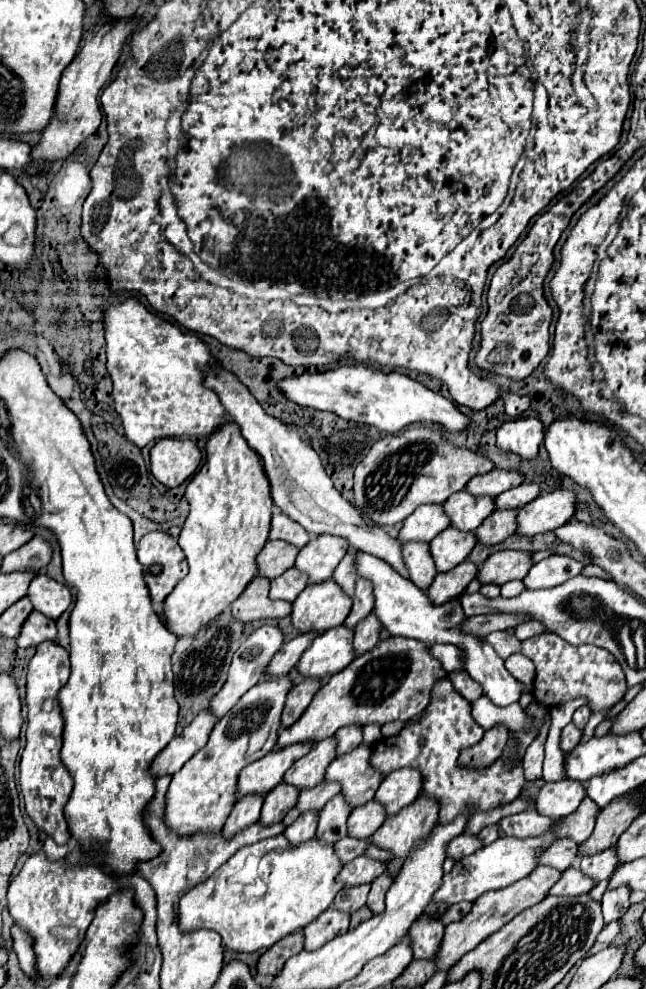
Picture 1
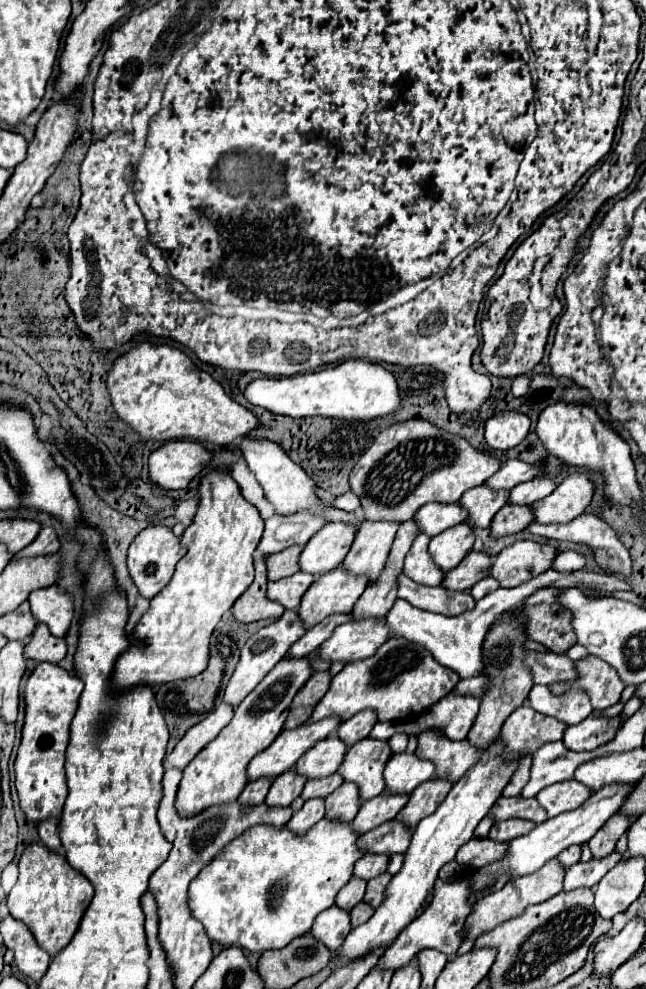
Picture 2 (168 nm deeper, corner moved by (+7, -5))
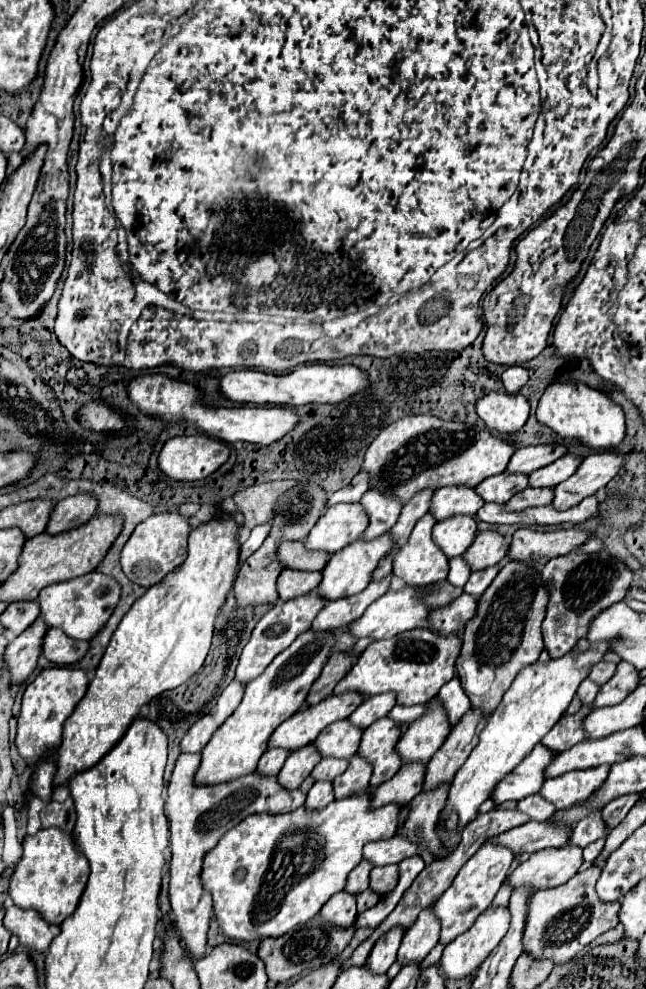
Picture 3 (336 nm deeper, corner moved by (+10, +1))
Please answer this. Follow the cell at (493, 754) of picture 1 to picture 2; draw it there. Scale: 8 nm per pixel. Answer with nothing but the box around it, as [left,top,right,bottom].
[467,603,533,747]

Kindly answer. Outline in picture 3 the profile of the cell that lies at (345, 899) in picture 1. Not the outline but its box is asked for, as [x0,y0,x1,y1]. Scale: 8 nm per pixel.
[344,859,372,895]

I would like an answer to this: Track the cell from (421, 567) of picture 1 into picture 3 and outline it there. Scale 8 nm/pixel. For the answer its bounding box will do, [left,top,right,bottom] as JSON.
[394,513,448,587]

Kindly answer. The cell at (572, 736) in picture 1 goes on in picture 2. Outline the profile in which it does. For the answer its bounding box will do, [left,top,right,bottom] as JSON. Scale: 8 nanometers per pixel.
[563,715,623,751]

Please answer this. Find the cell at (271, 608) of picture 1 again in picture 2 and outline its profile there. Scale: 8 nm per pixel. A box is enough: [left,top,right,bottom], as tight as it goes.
[233,557,285,623]

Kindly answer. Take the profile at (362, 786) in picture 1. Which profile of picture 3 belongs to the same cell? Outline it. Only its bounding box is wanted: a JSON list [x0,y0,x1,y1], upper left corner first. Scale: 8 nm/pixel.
[358,717,402,789]

